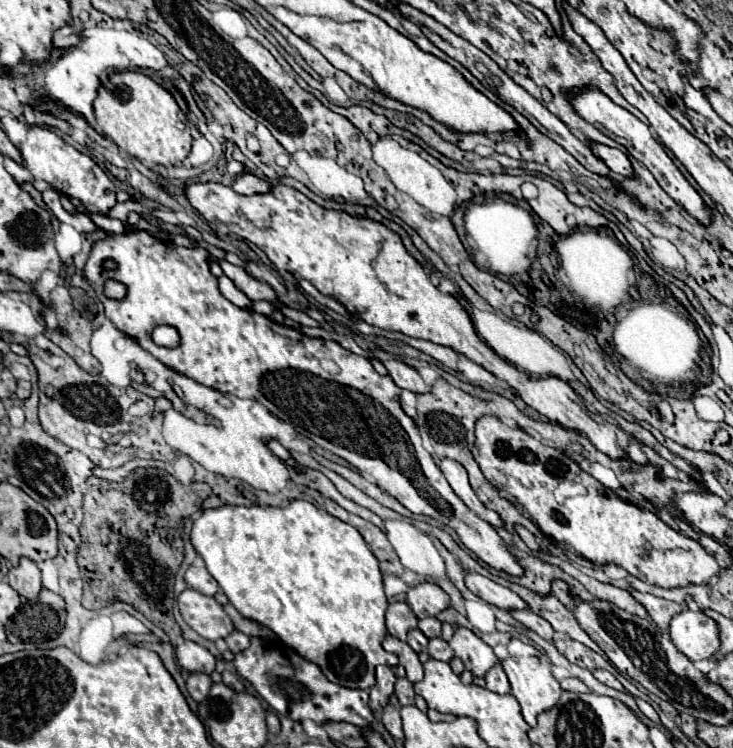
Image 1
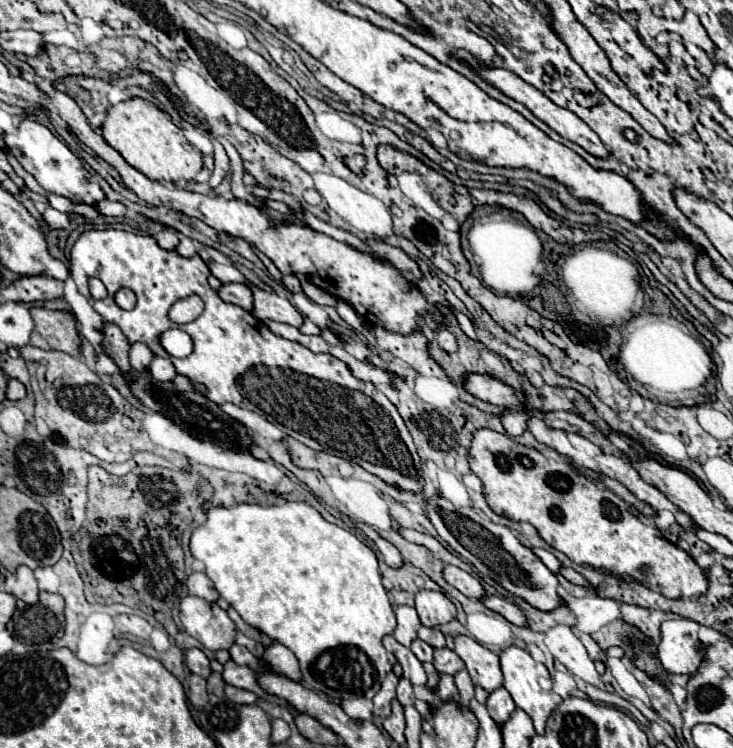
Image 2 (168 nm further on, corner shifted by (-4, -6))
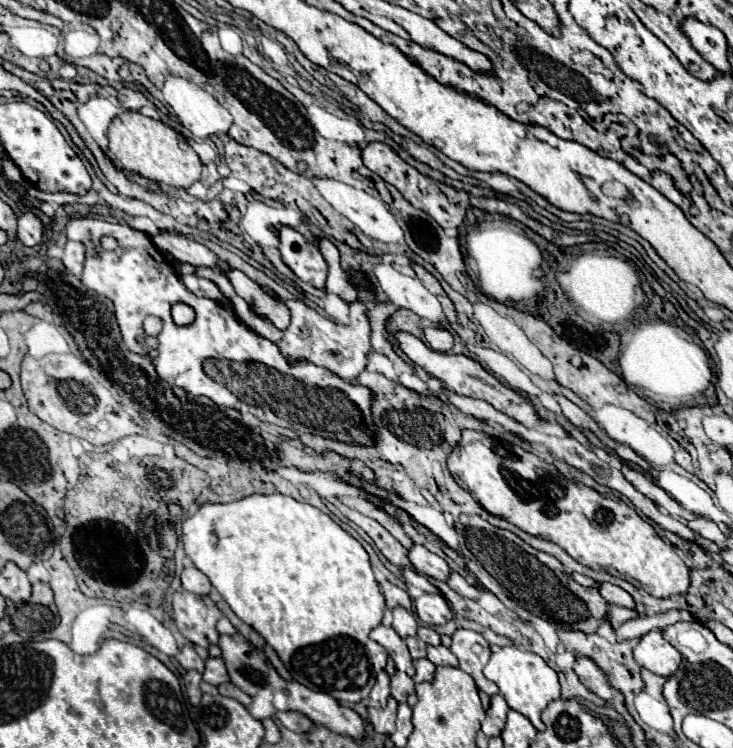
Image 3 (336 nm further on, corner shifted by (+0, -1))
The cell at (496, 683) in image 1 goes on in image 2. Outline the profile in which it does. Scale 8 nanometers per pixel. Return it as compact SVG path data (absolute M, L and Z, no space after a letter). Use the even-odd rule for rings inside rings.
M504 687L492 691L486 705L488 705L490 717L496 721L498 727L502 727L502 725L510 719L510 715L514 713L514 709L516 709L516 705L514 705L510 693L508 693Z

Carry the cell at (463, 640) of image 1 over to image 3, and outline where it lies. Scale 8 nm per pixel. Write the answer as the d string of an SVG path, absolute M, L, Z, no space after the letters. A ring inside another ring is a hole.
M456 630L452 634L450 650L460 660L460 668L474 678L476 686L482 692L486 692L488 696L498 694L498 686L494 682L490 682L482 674L482 670L484 670L484 666L488 664L488 658L490 658L490 646L488 646L488 642L478 632Z

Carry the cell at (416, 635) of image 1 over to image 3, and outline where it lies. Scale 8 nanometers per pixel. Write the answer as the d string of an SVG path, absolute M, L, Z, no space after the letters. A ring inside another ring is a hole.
M406 638L406 644L410 648L410 656L416 660L416 658L424 658L426 656L426 644L418 638Z

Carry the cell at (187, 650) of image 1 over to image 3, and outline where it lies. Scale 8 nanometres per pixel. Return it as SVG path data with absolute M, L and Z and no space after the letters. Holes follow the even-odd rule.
M186 644L184 648L180 648L180 652L176 654L176 660L186 668L186 670L198 670L198 672L204 672L204 660L196 654L194 650L194 644Z

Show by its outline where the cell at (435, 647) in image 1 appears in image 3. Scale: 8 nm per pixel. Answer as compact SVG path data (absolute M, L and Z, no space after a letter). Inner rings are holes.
M428 646L428 656L430 662L436 666L458 666L458 658L446 648L446 646Z

